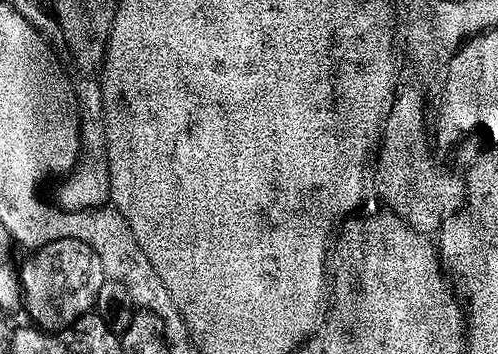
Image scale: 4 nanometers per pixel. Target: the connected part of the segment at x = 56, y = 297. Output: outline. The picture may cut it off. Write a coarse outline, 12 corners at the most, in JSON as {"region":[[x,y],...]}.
{"region":[[79,238],[26,256],[25,312],[59,332],[96,305],[106,278]]}

